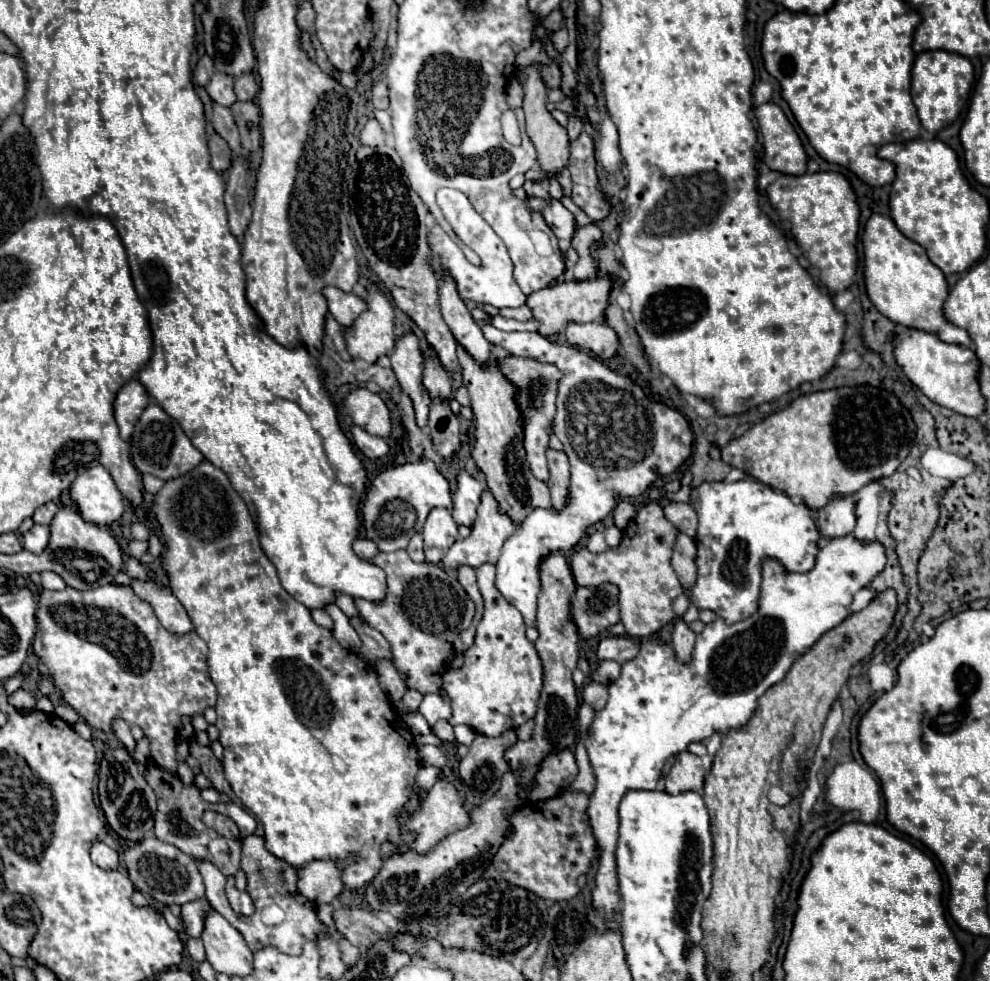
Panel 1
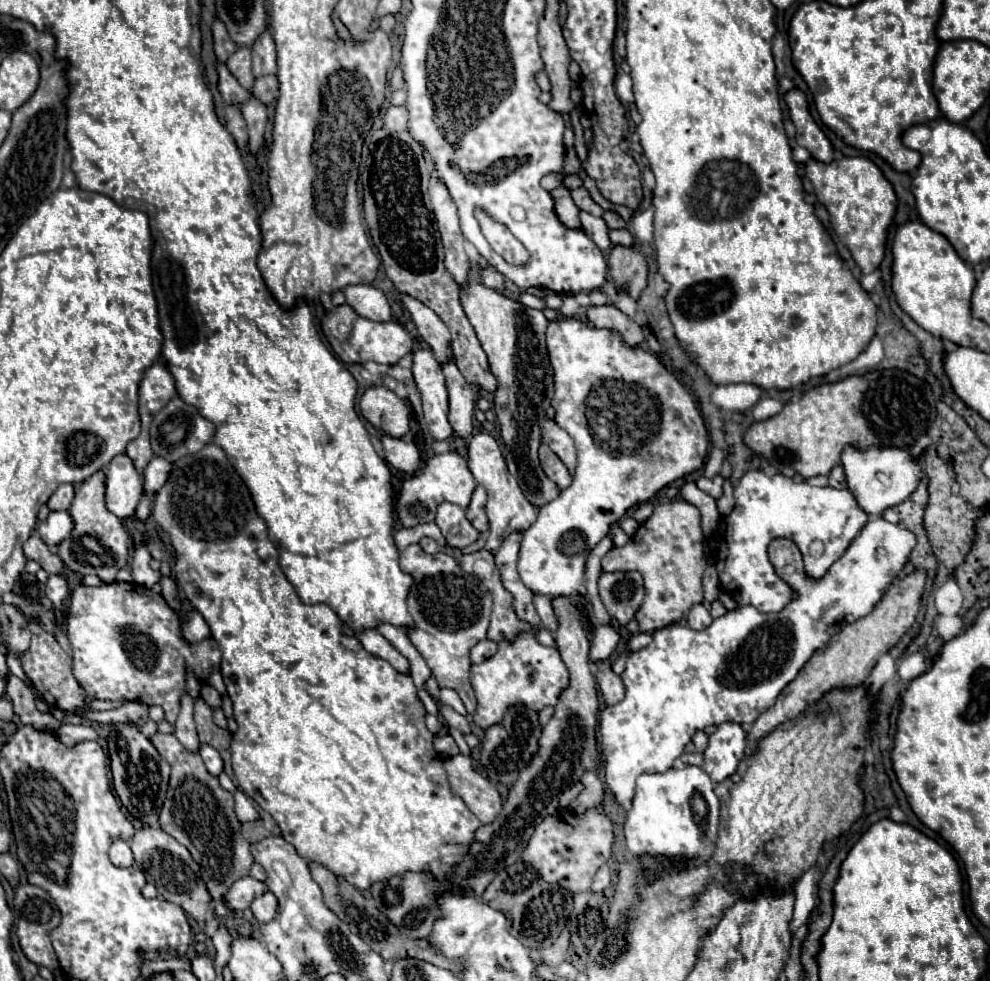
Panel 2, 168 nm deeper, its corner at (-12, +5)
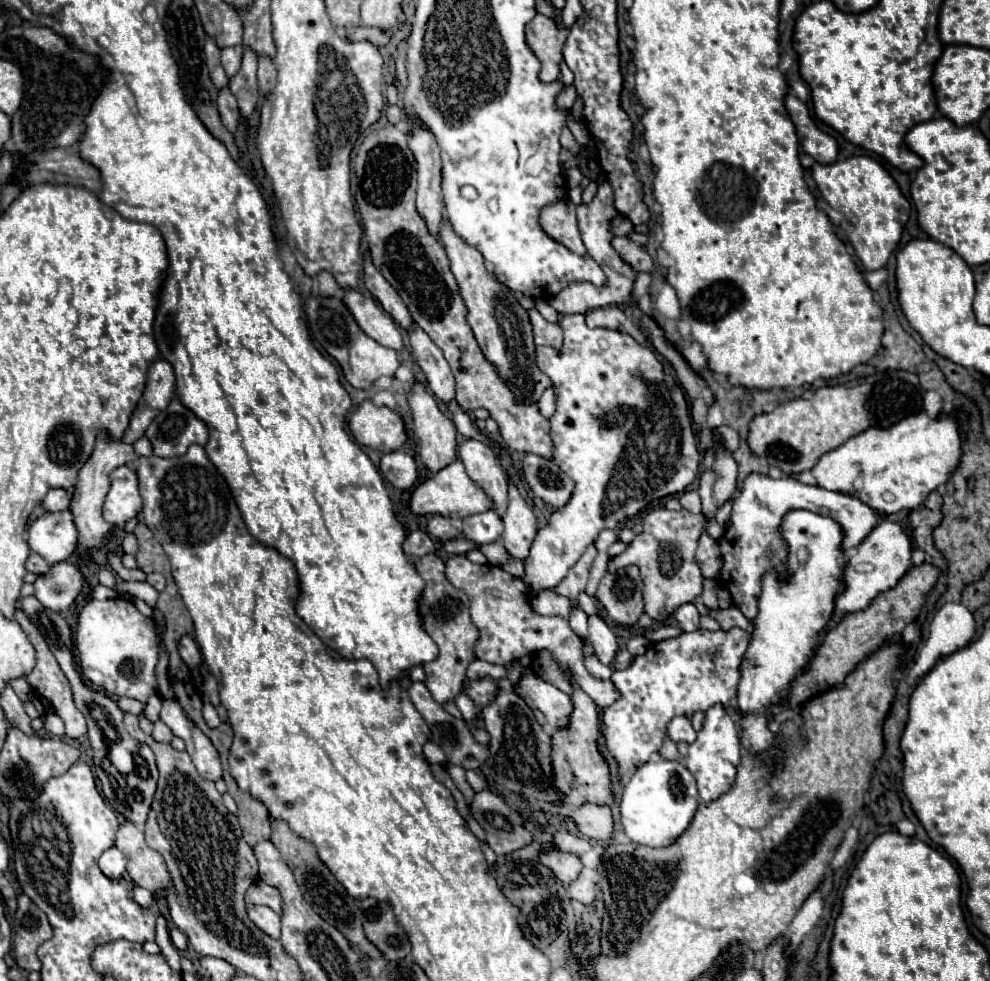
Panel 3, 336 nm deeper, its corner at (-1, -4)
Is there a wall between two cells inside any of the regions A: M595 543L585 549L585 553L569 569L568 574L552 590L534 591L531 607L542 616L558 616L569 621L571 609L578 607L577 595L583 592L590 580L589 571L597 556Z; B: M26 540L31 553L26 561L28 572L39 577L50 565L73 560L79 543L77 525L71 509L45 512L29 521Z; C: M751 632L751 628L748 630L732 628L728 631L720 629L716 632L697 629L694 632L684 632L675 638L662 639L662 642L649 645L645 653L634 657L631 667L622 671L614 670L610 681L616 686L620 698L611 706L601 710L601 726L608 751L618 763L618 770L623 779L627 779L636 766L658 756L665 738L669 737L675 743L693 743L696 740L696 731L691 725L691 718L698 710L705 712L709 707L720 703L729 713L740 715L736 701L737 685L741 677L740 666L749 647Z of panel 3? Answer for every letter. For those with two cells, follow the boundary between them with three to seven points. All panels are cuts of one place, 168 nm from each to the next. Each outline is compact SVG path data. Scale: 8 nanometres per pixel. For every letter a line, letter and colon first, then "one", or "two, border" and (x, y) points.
A: two, border (550, 590), (563, 595), (575, 601)
B: two, border (31, 551), (37, 553), (49, 565)
C: two, border (691, 716), (685, 714), (674, 716), (666, 726), (666, 734), (668, 736)

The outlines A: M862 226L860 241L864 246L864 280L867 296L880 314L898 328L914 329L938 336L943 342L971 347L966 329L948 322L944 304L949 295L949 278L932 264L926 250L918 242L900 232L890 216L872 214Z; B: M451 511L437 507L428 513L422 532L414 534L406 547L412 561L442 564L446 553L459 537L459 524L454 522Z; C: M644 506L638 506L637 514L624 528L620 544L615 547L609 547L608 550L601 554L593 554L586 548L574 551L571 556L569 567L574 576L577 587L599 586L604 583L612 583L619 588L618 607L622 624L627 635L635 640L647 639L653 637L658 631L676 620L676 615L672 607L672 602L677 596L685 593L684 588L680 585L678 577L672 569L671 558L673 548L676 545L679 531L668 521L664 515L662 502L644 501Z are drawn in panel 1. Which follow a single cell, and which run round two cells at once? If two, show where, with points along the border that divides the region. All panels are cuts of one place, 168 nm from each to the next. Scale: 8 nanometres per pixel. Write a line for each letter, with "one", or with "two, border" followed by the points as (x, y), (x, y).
A: one
B: two, border (421, 532), (422, 550), (425, 560)
C: one

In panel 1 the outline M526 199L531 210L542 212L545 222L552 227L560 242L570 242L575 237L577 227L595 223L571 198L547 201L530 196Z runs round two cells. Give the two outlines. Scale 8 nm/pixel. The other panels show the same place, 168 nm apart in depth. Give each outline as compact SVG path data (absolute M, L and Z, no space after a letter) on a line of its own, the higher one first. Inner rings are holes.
M533 196L526 199L531 210L542 212L545 222L552 227L552 231L560 242L570 242L575 237L577 231L575 216L564 207L560 200L547 201Z
M563 197L560 199L560 202L562 202L564 207L568 211L572 212L573 216L575 216L577 227L595 223L595 220L592 220L592 218L590 218L590 216L588 216L588 214L586 214L582 208L579 208L578 205L574 204L571 198Z

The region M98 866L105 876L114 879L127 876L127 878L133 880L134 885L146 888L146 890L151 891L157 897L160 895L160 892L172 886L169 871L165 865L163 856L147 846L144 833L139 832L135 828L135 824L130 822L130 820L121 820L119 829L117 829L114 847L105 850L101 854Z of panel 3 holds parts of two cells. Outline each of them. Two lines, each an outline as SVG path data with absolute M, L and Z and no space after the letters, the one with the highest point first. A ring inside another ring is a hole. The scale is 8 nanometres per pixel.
M121 820L114 847L128 859L127 878L132 879L134 885L146 888L157 897L172 886L163 856L147 846L144 833L130 820Z
M111 847L101 854L98 866L101 872L109 878L119 879L127 876L128 859L117 847Z

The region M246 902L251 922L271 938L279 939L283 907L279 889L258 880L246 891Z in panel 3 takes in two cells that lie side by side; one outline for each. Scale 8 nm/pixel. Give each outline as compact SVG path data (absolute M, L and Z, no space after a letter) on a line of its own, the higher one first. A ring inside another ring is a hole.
M262 880L256 881L246 891L246 902L248 905L269 906L277 915L282 915L282 897L278 888L266 884Z
M250 905L248 907L248 915L251 922L265 934L268 934L273 939L281 937L281 917L271 910L269 906Z

